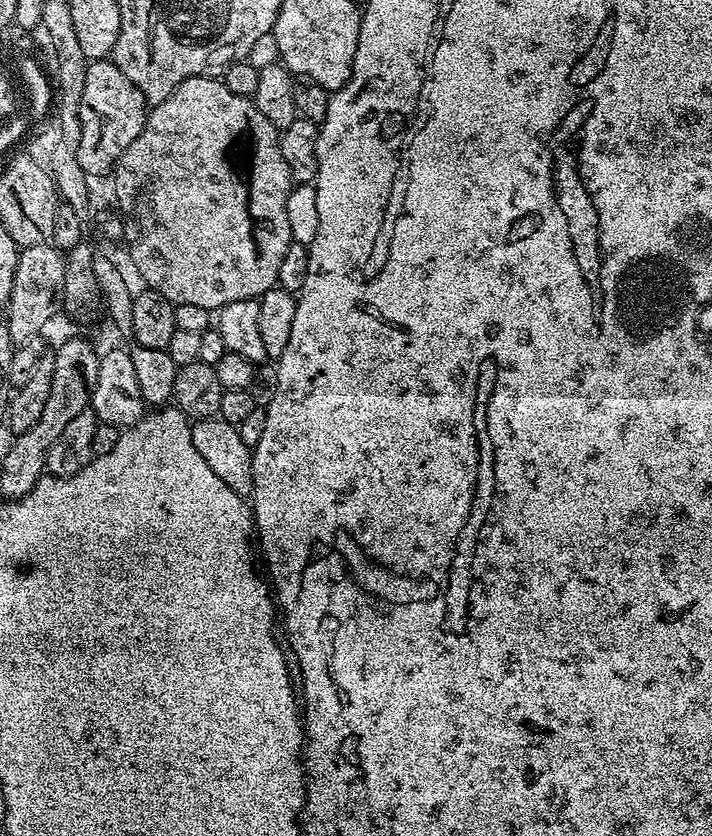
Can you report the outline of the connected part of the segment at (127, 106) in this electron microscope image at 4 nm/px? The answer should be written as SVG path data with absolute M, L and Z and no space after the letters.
M111 59L91 61L86 70L86 84L83 87L80 122L81 140L78 142L76 158L88 178L104 176L115 169L120 156L142 134L144 121L148 119L150 105L144 99L142 90L118 70Z

